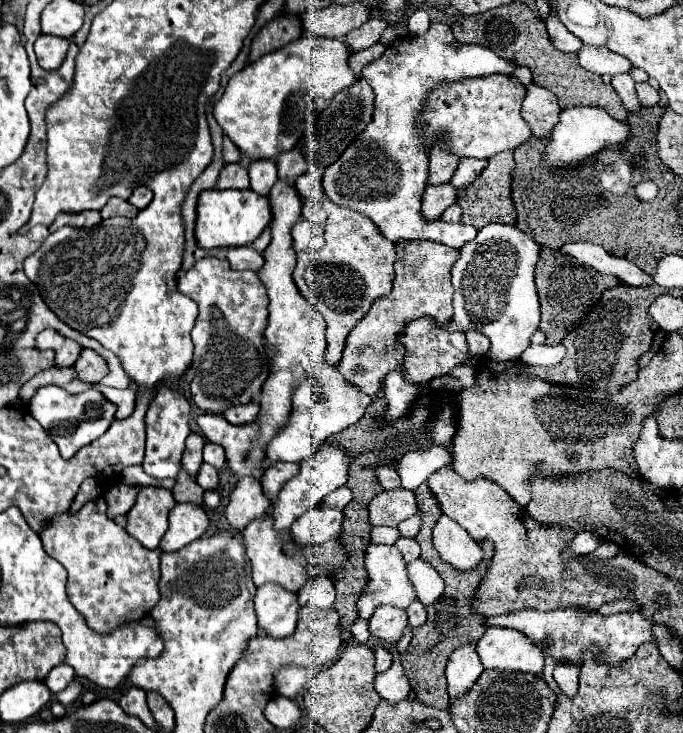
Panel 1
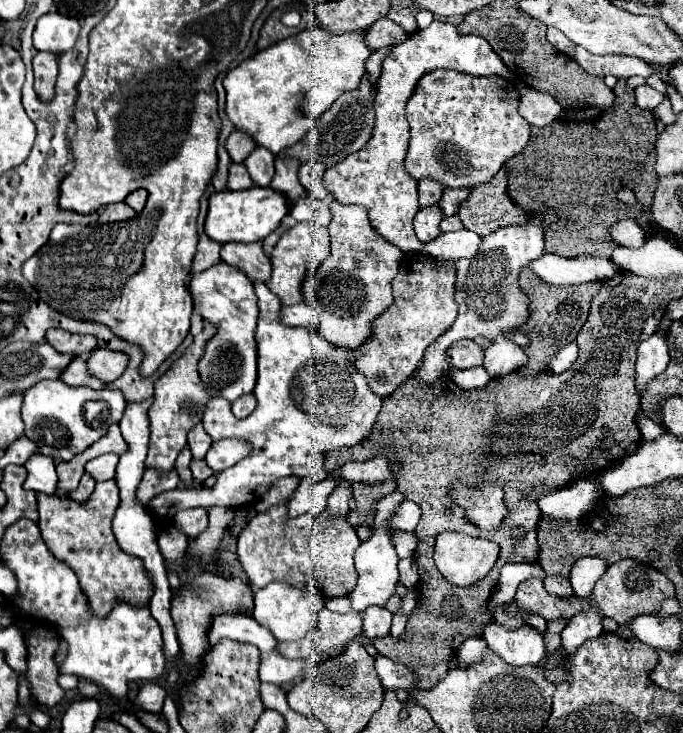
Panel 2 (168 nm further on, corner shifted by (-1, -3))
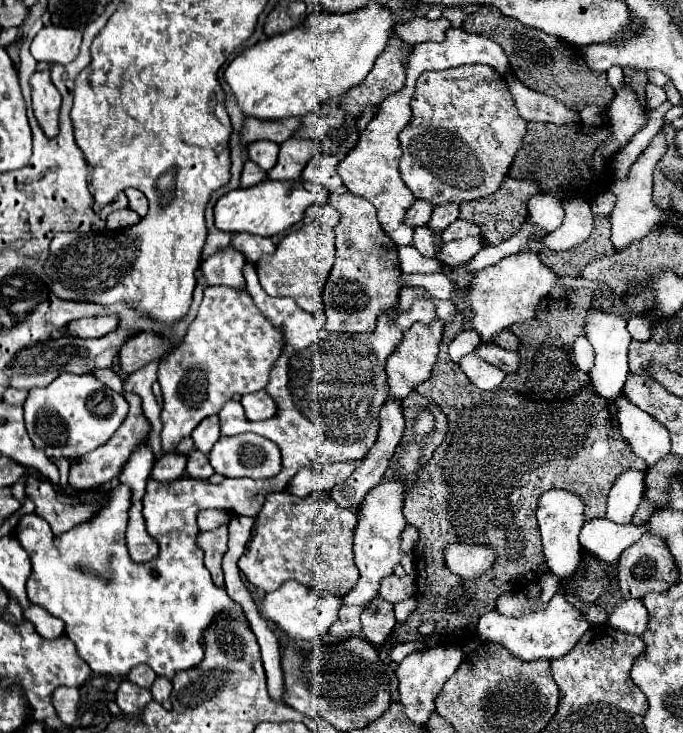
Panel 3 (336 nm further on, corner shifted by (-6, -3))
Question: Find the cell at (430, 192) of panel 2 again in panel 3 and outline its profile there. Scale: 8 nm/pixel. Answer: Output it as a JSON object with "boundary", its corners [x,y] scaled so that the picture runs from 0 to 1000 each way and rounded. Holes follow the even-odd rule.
{"boundary":[[[609,271],[606,280],[597,285],[594,291],[594,302],[603,307],[603,310],[612,310],[612,307],[624,307],[630,302],[630,293],[633,293],[633,285],[635,280],[624,277],[621,271]]]}

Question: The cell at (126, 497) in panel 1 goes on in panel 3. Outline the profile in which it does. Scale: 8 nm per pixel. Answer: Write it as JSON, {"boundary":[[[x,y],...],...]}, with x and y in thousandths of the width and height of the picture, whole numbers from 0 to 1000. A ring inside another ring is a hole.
{"boundary":[[[243,618],[243,621],[231,623],[220,651],[231,659],[252,659],[252,656],[269,651],[269,643],[272,643],[272,621]]]}

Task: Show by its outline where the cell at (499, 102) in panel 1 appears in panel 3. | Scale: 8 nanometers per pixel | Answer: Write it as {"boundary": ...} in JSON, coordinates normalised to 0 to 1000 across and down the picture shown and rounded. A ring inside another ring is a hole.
{"boundary":[[[676,89],[650,97],[627,97],[612,105],[600,143],[603,162],[583,184],[592,206],[586,239],[597,258],[612,271],[627,271],[633,280],[656,274],[676,277],[720,266],[741,241],[770,184],[770,165],[758,157],[738,105],[714,89]]]}

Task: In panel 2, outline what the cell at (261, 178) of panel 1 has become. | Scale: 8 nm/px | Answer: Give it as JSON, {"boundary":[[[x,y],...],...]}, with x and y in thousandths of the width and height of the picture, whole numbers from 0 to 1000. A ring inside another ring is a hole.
{"boundary":[[[376,201],[362,217],[359,217],[359,228],[367,239],[367,244],[373,247],[373,252],[391,255],[403,239],[403,228],[400,228],[403,211],[394,209],[394,203],[388,201]]]}

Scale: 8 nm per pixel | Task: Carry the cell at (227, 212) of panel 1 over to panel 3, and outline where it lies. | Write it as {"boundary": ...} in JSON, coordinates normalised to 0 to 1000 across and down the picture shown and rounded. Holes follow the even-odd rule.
{"boundary":[[[387,244],[384,250],[366,258],[343,258],[325,266],[313,280],[313,299],[322,315],[337,315],[337,318],[360,315],[381,323],[398,323],[433,307],[445,296],[445,288],[463,277],[469,280],[480,277],[480,261],[466,250],[451,250],[448,244],[428,247],[428,250]]]}

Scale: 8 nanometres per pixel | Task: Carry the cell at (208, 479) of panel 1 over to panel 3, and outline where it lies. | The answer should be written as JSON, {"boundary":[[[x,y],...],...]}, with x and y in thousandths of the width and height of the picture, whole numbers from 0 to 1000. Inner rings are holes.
{"boundary":[[[284,613],[284,615],[275,621],[272,648],[275,648],[275,651],[284,651],[284,653],[296,653],[296,656],[302,656],[307,648],[313,648],[310,634],[305,632],[305,623],[302,623],[296,615]]]}

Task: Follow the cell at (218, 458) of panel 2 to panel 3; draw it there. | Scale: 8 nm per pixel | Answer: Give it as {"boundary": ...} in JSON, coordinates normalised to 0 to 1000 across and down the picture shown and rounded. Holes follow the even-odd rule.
{"boundary":[[[375,591],[322,596],[305,623],[307,623],[307,634],[313,637],[313,643],[328,651],[389,653],[389,651],[401,651],[410,643],[410,613],[395,599],[381,596]]]}

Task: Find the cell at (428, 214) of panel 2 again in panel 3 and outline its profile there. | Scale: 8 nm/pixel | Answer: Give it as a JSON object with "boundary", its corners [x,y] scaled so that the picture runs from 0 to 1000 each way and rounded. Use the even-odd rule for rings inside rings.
{"boundary":[[[606,310],[606,337],[621,351],[635,351],[638,348],[635,315],[630,315],[630,310]]]}

